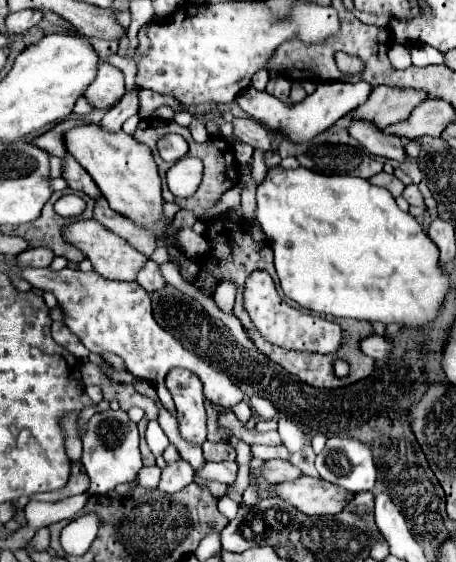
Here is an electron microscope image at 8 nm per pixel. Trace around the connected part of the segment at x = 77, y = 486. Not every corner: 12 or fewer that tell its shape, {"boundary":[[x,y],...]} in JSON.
{"boundary":[[71,462],[65,488],[35,494],[35,500],[57,502],[87,492],[87,474],[79,462]]}

